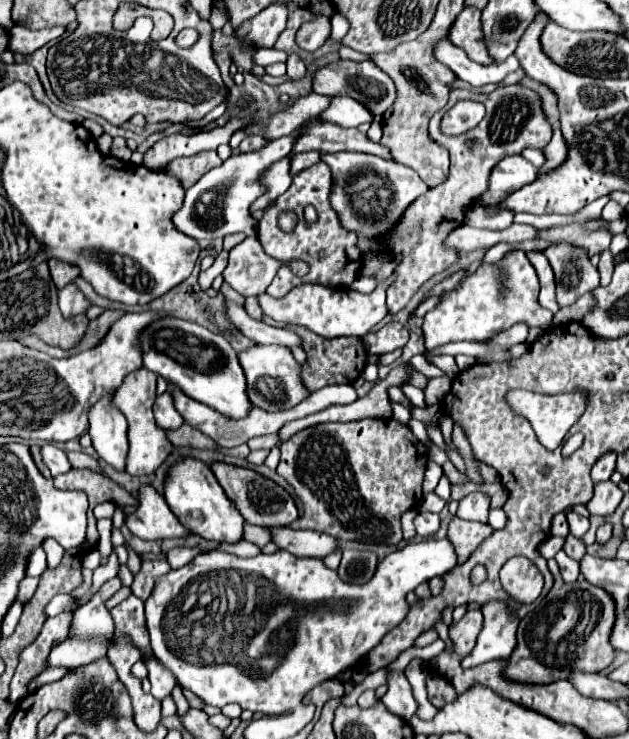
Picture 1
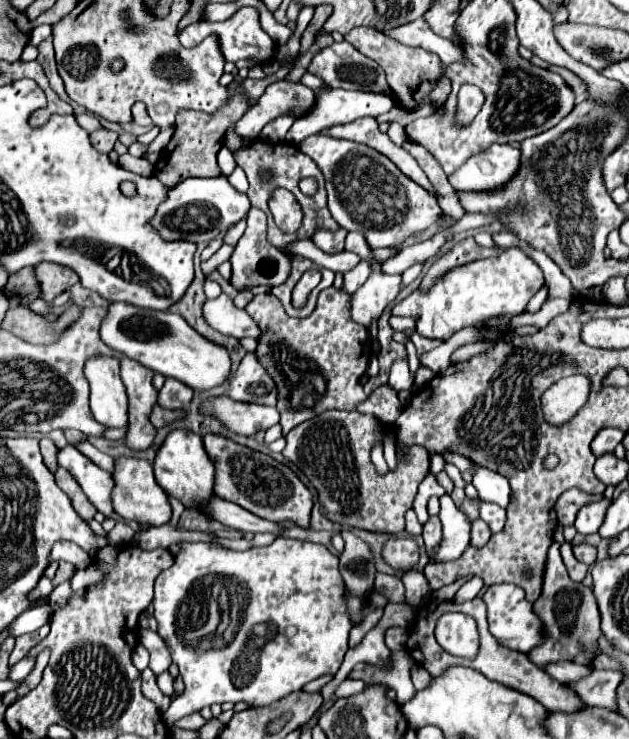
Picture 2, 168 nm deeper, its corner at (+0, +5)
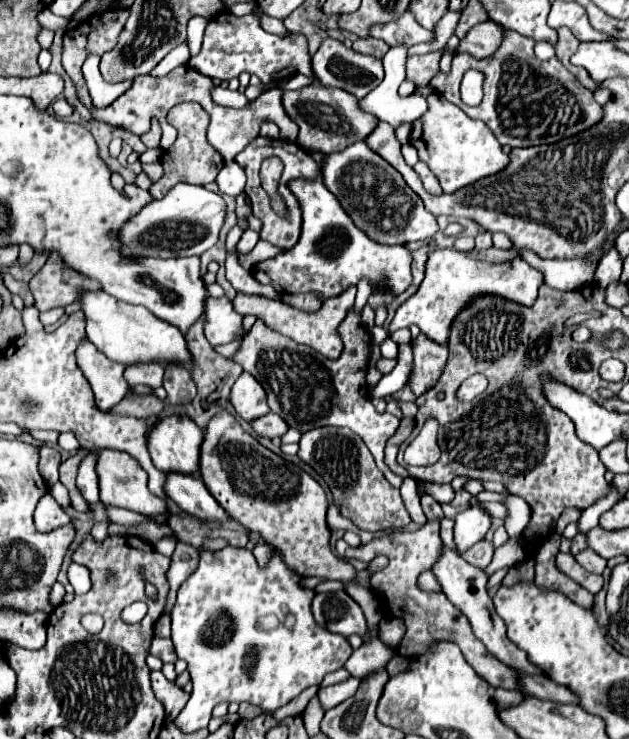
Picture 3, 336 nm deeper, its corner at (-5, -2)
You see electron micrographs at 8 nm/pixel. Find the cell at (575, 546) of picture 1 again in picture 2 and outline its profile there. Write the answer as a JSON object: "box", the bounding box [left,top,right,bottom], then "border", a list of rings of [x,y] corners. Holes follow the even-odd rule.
{"box":[574,543,596,565],"border":[[[582,543],[582,545],[574,545],[574,555],[578,561],[586,563],[586,565],[592,565],[596,561],[596,547],[588,545],[588,543]]]}

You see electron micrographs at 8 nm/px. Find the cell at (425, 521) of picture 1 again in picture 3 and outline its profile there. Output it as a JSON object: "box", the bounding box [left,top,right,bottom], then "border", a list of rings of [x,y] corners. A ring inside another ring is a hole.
{"box":[433,546,543,674],"border":[[[445,546],[445,552],[441,556],[441,562],[435,564],[433,568],[435,576],[439,578],[441,582],[441,588],[445,592],[445,596],[467,616],[471,628],[473,628],[473,634],[485,644],[485,648],[497,658],[501,660],[503,664],[509,664],[511,668],[525,668],[525,672],[537,672],[537,674],[543,674],[539,668],[533,668],[533,664],[529,664],[529,660],[525,660],[525,652],[521,652],[517,646],[511,644],[511,640],[507,638],[505,634],[505,624],[503,620],[497,616],[495,612],[495,606],[493,606],[493,600],[491,596],[487,594],[487,572],[481,570],[481,568],[475,568],[471,564],[467,564],[465,560],[461,560],[461,556],[453,550],[449,550]]]}

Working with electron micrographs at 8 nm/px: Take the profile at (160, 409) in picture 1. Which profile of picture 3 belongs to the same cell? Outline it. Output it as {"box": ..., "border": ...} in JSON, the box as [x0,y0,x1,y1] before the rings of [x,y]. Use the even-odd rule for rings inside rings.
{"box":[163,364,197,404],"border":[[[165,364],[163,388],[167,390],[167,400],[171,404],[187,404],[197,394],[189,370],[183,364]]]}

